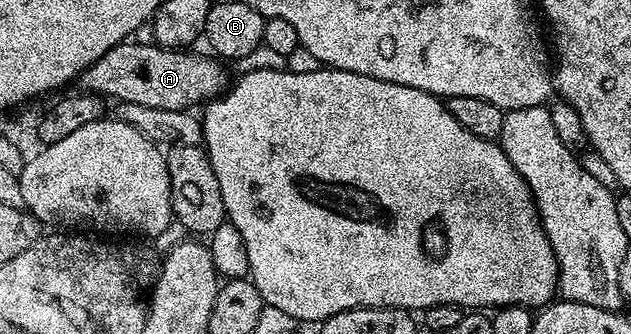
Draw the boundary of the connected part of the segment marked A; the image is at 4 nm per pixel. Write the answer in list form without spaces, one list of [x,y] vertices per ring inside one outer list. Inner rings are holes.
[[[126,40],[121,43],[120,46],[111,48],[103,56],[99,56],[99,60],[92,62],[88,68],[82,72],[79,76],[79,83],[81,82],[80,89],[82,91],[88,92],[90,94],[95,94],[98,96],[104,96],[106,99],[117,98],[118,103],[130,102],[131,104],[139,104],[140,106],[146,106],[147,108],[167,108],[168,110],[189,110],[190,108],[197,108],[193,106],[200,107],[202,104],[208,104],[213,101],[214,98],[220,98],[222,94],[226,93],[231,86],[231,77],[225,71],[226,63],[224,61],[218,60],[216,57],[210,56],[208,53],[205,54],[189,54],[193,52],[186,52],[184,49],[180,50],[167,50],[163,46],[156,44],[148,44],[149,46],[144,46],[141,42],[133,42],[137,40]]]

